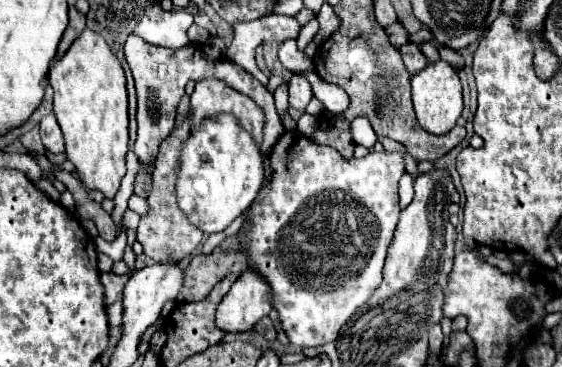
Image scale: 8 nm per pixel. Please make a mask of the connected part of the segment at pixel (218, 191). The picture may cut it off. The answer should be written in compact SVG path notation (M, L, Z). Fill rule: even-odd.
M218 113L212 121L204 121L196 133L190 133L188 141L180 151L178 161L178 179L176 179L176 199L180 209L184 209L188 221L196 225L196 229L204 233L220 233L224 231L236 217L240 217L250 203L256 199L264 181L264 155L252 135L246 129L240 129L240 123L232 113Z

